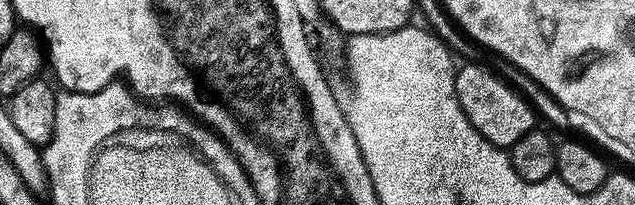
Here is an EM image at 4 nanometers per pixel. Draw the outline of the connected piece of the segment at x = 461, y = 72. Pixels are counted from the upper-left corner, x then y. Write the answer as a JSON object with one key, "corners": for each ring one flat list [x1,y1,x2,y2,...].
{"corners":[[466,62,464,66,456,68,455,93,467,121,471,121,474,129,487,141,502,149,512,148,519,137,534,130,534,108,524,95,514,91,500,74,494,73,488,66,471,62]]}

